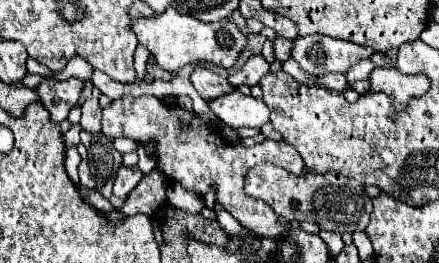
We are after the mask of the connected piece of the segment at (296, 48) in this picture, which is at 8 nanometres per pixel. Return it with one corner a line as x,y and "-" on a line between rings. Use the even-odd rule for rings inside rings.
311,34
293,40
293,58
307,74
347,72
353,64
371,58
371,48
351,44
347,40

